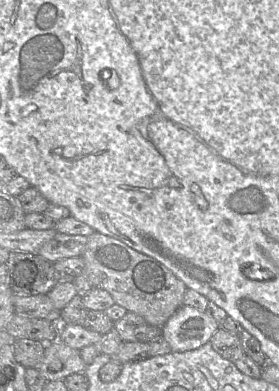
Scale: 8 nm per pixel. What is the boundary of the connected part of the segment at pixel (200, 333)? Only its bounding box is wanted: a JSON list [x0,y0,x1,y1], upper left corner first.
[162,305,219,352]

